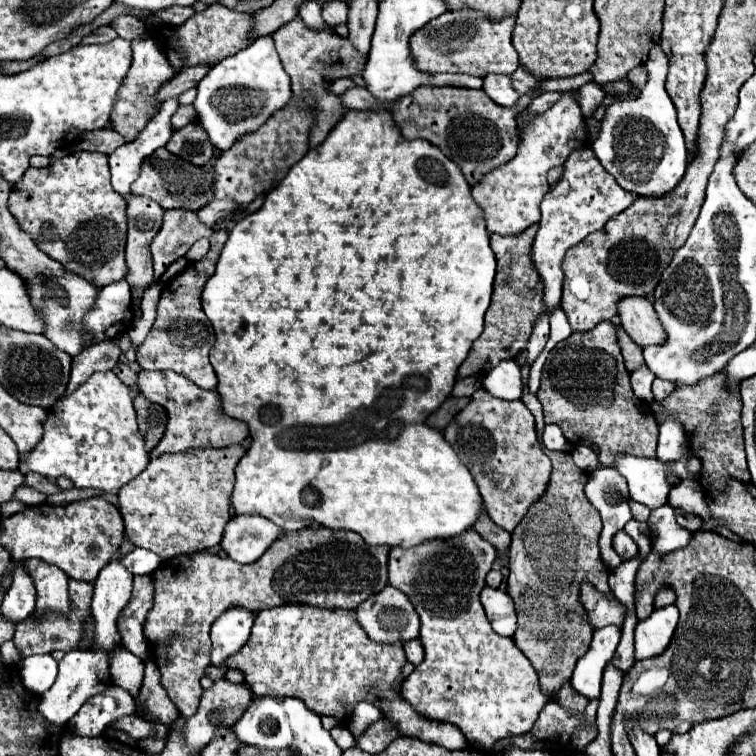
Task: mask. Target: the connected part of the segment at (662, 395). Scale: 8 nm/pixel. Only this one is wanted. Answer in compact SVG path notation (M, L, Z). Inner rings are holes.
M654 379L652 383L652 391L654 391L654 399L656 401L662 401L666 399L674 389L674 383L672 381L664 381L664 379Z

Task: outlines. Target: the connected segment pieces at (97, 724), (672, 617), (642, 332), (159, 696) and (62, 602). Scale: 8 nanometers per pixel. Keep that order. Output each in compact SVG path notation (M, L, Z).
M110 685L100 695L90 697L82 709L72 719L74 731L84 737L98 737L112 725L116 719L124 715L132 715L136 711L134 699L126 690L116 685Z
M666 605L660 609L654 609L652 615L644 621L638 621L634 629L634 647L636 647L636 661L656 657L660 655L676 629L678 623L678 609L676 605Z
M642 297L620 299L618 319L626 333L632 337L632 341L642 347L664 345L664 341L668 339L650 299Z
M152 659L146 661L144 683L140 689L140 703L146 707L148 717L154 717L166 725L172 725L172 721L178 717L178 709L164 691L160 683L160 671Z
M28 559L26 569L32 575L34 585L38 589L34 615L42 615L48 611L68 613L70 609L68 575L60 567L40 561L40 559Z

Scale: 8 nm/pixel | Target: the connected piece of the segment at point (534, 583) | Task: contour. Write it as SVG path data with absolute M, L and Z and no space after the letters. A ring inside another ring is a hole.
M546 447L544 451L554 469L544 497L528 509L524 521L512 533L508 593L518 613L518 629L512 639L536 669L544 695L552 697L572 677L576 661L588 651L592 641L592 627L578 601L580 583L586 579L606 595L610 587L608 567L598 551L600 513L584 495L588 473L576 467L570 453L548 451Z

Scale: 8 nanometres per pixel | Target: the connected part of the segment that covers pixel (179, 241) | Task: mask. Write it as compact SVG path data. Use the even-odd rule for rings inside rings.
M172 209L172 211L166 211L166 217L164 217L164 225L162 225L162 229L158 231L158 235L154 237L154 241L152 241L152 259L154 259L154 281L148 285L148 287L152 287L160 277L162 277L162 273L168 269L168 265L170 263L174 263L176 259L180 259L180 257L184 257L186 253L188 253L188 249L198 241L198 239L202 239L202 237L210 237L214 233L214 229L212 227L208 227L208 225L204 225L200 219L198 219L198 215L196 213L188 213L188 211L184 211L184 209Z

